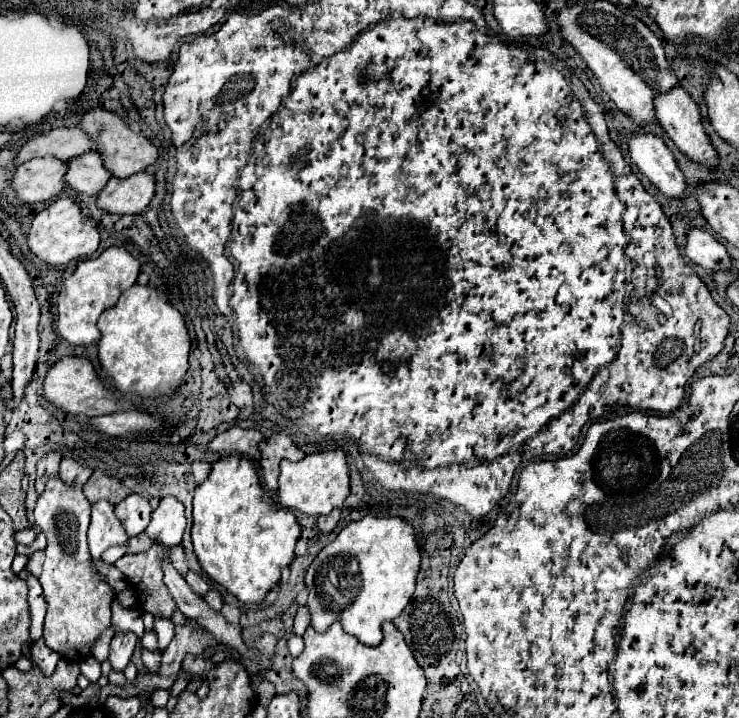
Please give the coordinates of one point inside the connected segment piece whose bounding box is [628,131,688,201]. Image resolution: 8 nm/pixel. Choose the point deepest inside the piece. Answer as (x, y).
(654, 159)

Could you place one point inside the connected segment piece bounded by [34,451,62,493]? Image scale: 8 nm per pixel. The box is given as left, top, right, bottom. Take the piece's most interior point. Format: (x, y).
(47, 466)

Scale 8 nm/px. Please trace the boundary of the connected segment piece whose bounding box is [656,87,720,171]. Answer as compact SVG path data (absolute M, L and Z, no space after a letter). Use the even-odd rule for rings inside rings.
M674 87L670 89L670 93L664 93L662 97L656 97L656 117L658 123L664 127L664 131L668 133L668 137L674 141L674 145L692 161L706 165L708 169L716 169L718 167L718 151L712 145L710 137L706 135L704 127L702 127L702 117L700 117L700 109L694 103L694 99L682 89L682 87Z

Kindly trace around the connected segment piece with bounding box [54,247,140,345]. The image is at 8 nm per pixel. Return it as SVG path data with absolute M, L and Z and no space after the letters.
M108 247L100 257L82 259L76 271L64 281L64 287L58 297L58 317L56 317L56 333L64 337L72 345L88 345L100 339L100 331L96 329L96 321L100 313L118 303L118 297L124 289L132 287L138 279L140 263L134 259L124 247Z

